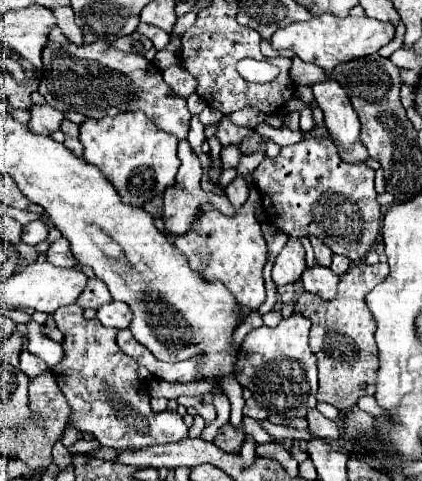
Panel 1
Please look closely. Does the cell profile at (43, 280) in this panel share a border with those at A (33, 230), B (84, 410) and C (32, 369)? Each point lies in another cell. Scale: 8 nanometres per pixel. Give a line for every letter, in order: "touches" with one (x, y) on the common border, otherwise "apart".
A: apart
B: touches (64, 305)
C: apart

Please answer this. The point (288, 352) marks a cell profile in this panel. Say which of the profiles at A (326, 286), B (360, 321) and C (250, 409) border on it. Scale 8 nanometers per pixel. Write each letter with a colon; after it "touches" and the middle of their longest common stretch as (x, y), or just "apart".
A: apart
B: touches (312, 351)
C: touches (259, 405)

